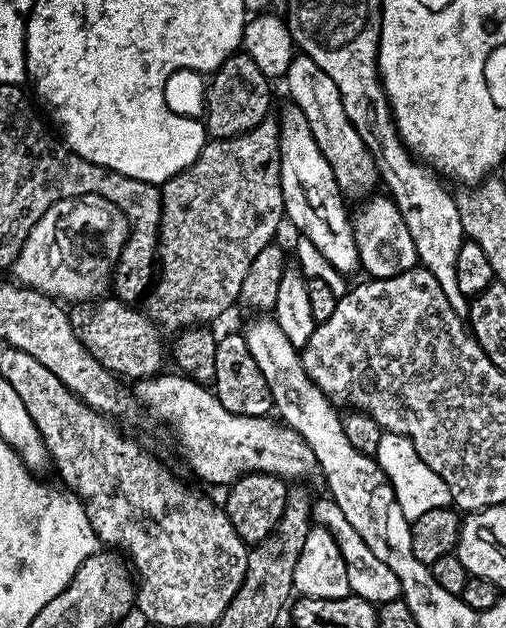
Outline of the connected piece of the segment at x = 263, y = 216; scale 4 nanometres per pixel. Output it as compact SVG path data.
M270 115L246 133L206 140L195 163L160 186L159 235L163 235L162 229L169 231L169 227L209 227L215 233L223 229L231 237L243 237L245 245L243 251L235 253L235 261L231 261L233 271L227 271L227 277L165 277L158 272L147 297L147 316L158 330L173 335L179 331L179 321L181 330L190 325L213 323L209 321L238 304L243 273L247 273L255 255L276 238L273 236L277 233L277 224L283 221L285 207L277 123L278 118Z

